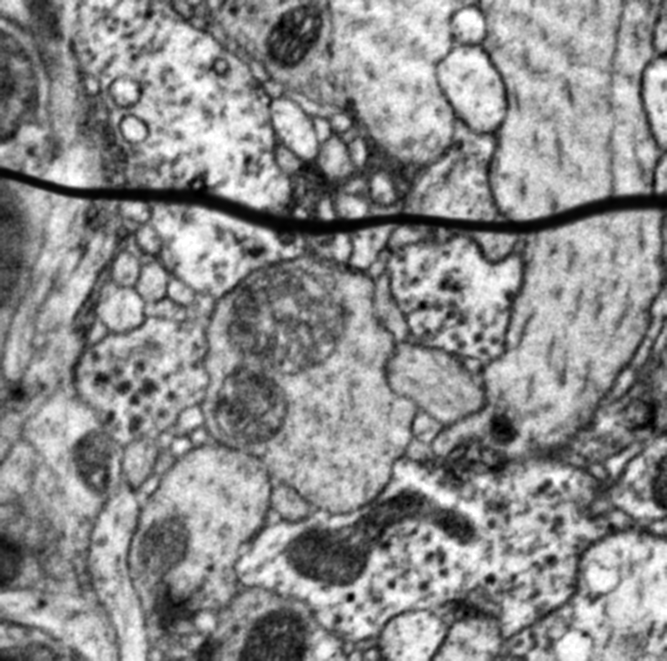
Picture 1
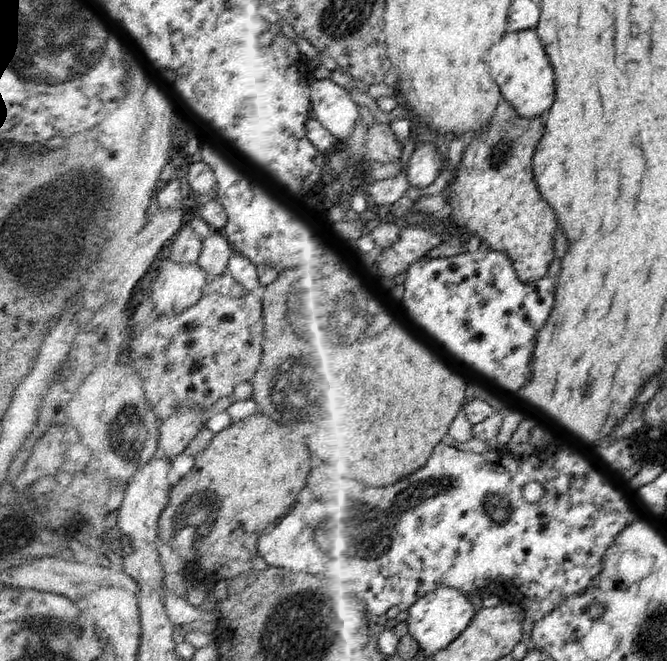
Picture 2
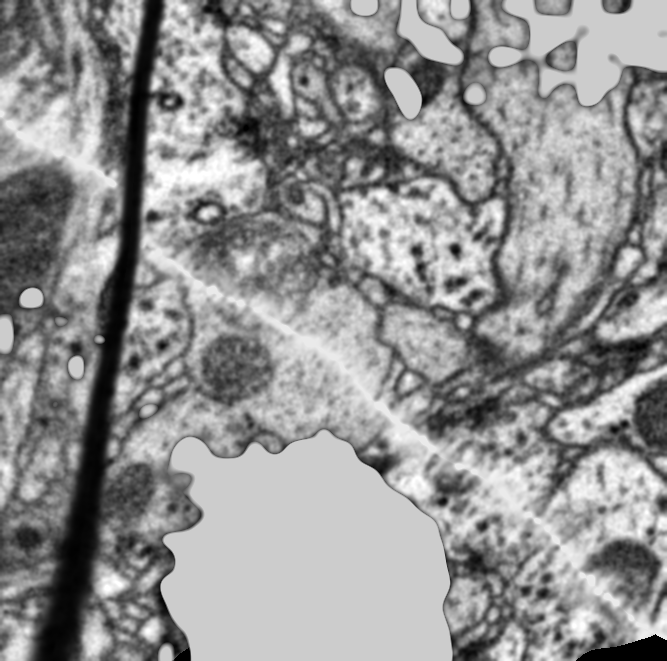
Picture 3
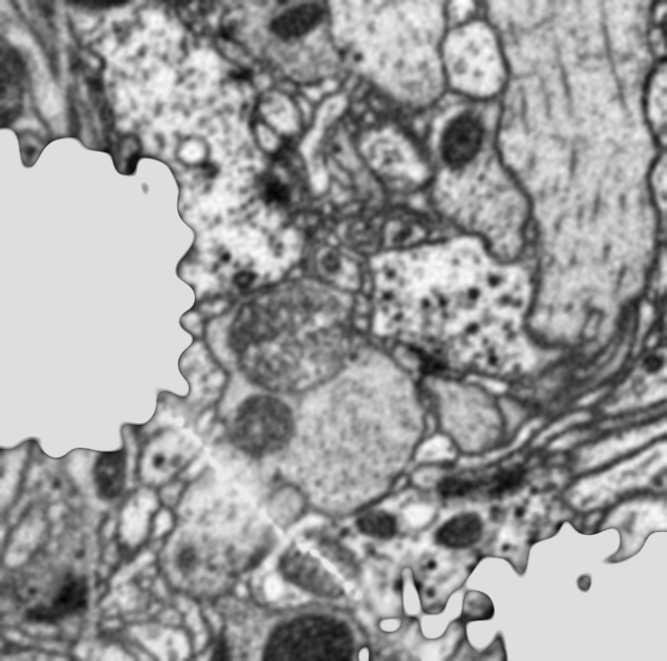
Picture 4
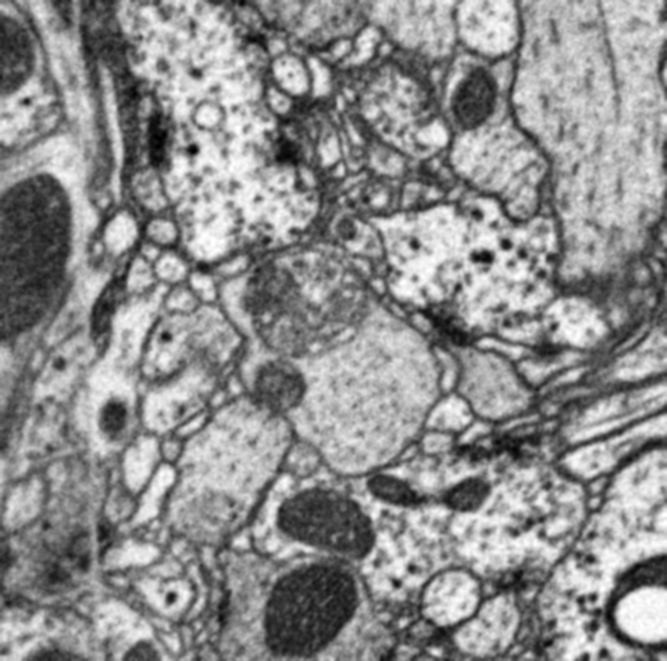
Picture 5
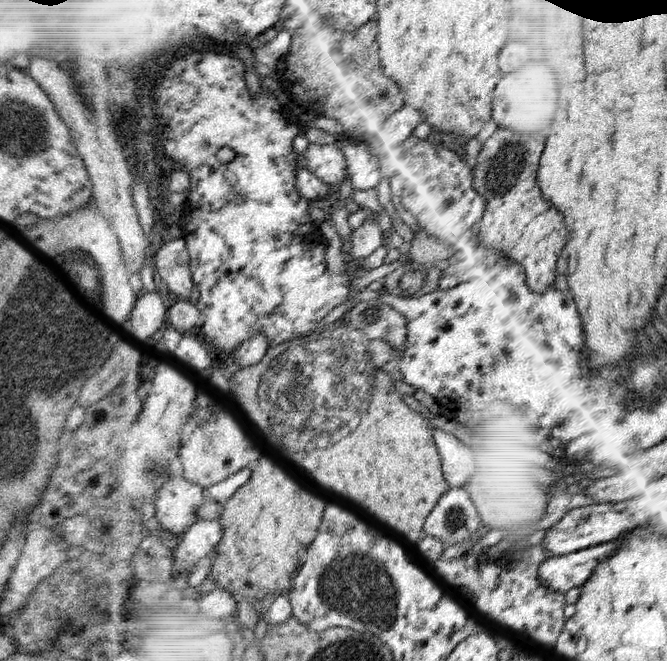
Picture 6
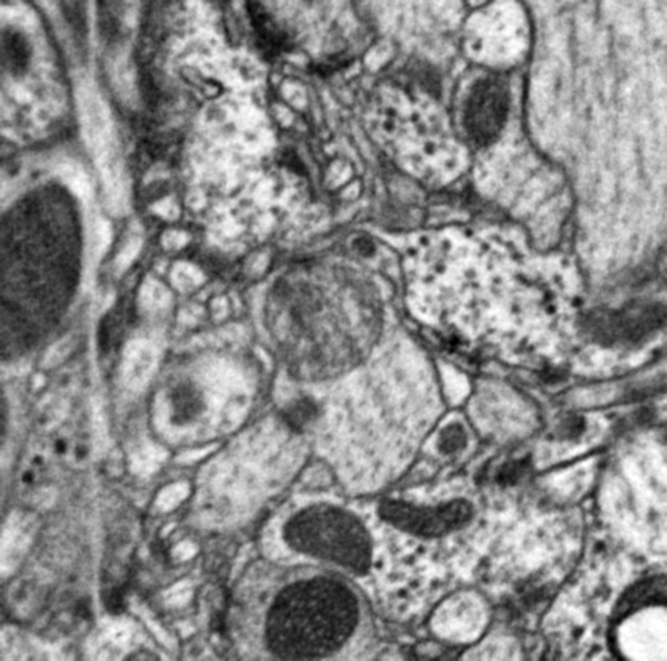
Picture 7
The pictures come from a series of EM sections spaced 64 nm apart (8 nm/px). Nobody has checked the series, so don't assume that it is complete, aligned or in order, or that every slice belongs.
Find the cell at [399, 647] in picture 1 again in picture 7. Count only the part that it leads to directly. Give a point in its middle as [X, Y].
[463, 619]

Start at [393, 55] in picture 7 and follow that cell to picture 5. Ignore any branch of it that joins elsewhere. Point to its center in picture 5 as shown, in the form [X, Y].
[364, 50]

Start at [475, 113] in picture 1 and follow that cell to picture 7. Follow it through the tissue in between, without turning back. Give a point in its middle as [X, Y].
[497, 34]

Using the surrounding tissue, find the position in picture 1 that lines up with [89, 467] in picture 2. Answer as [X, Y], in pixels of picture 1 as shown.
[55, 491]

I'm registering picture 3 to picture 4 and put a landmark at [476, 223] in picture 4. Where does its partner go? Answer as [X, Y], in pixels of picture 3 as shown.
[445, 158]

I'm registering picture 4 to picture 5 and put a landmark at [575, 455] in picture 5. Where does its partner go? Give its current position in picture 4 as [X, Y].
[560, 491]

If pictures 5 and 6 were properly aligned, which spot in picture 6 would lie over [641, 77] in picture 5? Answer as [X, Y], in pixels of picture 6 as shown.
[666, 159]

